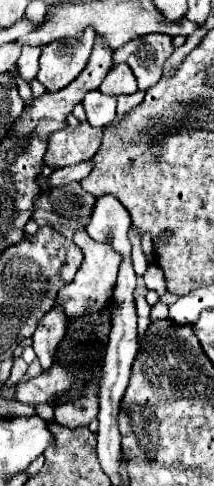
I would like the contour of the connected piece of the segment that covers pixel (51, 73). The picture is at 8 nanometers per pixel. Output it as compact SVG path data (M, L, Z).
M86 28L80 40L56 40L54 44L46 44L42 48L38 80L46 86L48 92L62 90L84 70L92 52L94 36L96 32Z

